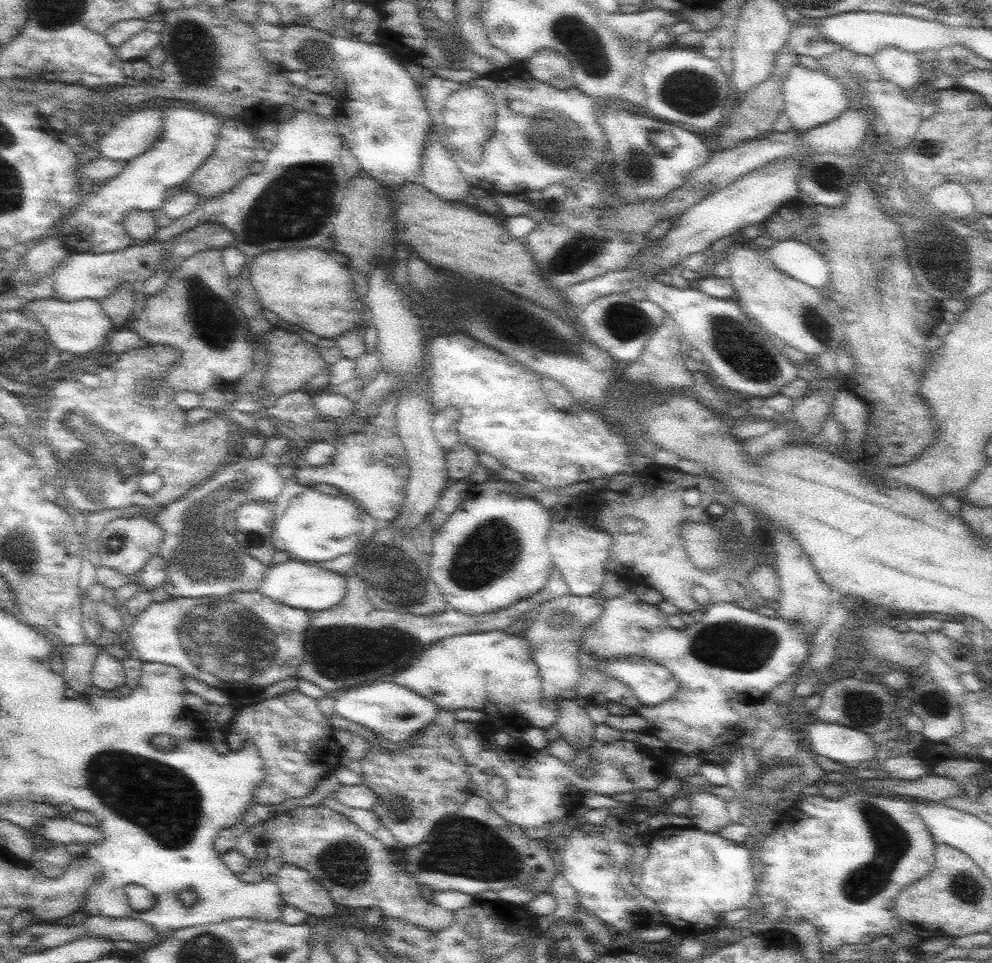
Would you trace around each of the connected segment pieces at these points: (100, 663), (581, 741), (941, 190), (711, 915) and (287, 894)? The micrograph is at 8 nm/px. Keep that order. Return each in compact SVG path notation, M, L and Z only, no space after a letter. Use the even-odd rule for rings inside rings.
M104 649L98 651L92 672L95 686L102 688L102 690L114 690L114 688L124 687L126 682L124 673L122 661L114 658Z
M574 698L564 699L556 704L556 721L554 726L560 733L560 739L566 740L574 749L588 748L592 743L595 735L597 724L590 718L586 706Z
M945 183L926 196L944 214L952 214L952 218L975 218L974 199L968 190L959 183Z
M668 825L654 830L648 856L636 863L636 884L642 894L658 904L662 916L668 921L666 924L672 924L674 932L682 932L683 937L688 937L688 934L697 937L698 934L712 932L716 926L719 928L718 921L724 912L749 908L752 896L757 894L758 870L759 867L752 861L752 853L745 846L694 826Z
M285 864L274 880L278 883L282 900L307 912L312 920L335 917L337 905L328 889L311 872Z

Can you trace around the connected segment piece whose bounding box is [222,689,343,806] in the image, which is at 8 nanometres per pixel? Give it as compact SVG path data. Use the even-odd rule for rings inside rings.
M298 689L276 696L276 698L258 700L256 703L242 705L231 721L225 733L226 744L232 752L236 752L243 747L248 740L253 740L257 746L261 757L265 762L266 776L263 783L255 788L254 796L256 803L260 805L278 805L289 800L289 798L306 798L318 786L318 782L327 775L334 774L337 767L342 765L340 759L343 754L342 746L333 737L330 717L318 708L318 700L306 696Z

